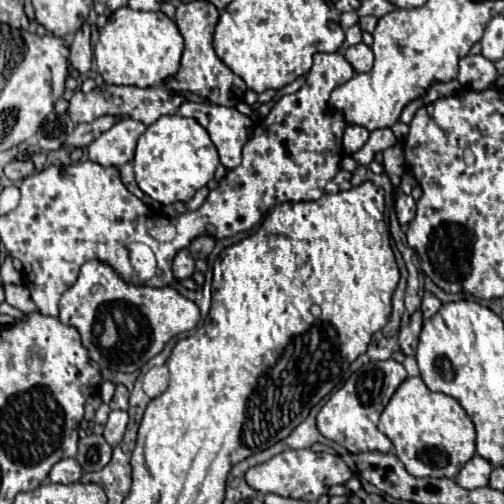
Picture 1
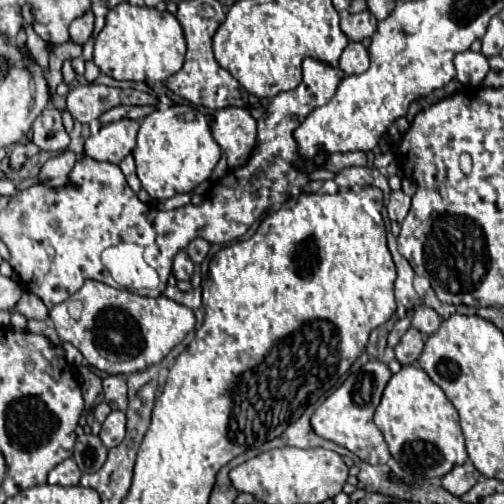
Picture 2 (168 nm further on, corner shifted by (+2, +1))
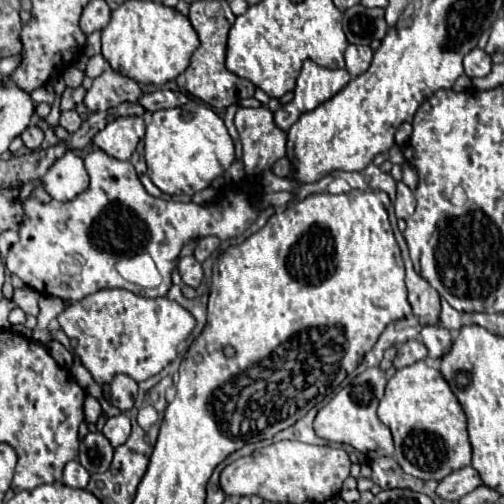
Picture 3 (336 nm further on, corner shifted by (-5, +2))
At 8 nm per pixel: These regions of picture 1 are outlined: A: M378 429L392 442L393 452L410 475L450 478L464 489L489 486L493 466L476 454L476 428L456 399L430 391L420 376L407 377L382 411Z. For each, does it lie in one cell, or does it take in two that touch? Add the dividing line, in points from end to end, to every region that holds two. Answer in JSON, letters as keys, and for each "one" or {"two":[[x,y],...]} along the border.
{"A":{"two":[[476,454],[457,473],[455,478]]}}

